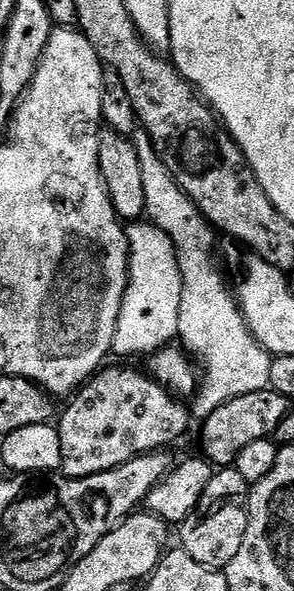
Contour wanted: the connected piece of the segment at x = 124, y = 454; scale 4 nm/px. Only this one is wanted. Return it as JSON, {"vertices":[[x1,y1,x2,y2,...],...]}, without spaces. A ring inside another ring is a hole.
{"vertices":[[127,364,119,365,123,366,108,365,100,369,68,401,72,402,67,411,58,415,61,470,68,478,88,478,116,470,140,454,162,451,170,442,177,441,193,422,192,411,183,407,179,403,182,401,150,373,130,370]]}

